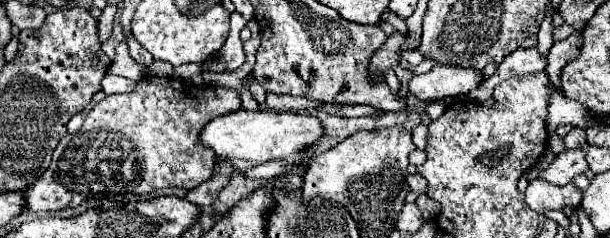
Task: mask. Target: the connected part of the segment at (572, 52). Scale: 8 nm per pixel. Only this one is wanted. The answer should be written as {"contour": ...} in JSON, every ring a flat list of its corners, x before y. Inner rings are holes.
{"contour":[[573,32,569,38,555,42,553,48,547,54,547,60,549,60,547,74,549,74,549,80,553,82,553,86,557,88,559,94,563,94,561,80,559,80,559,76,563,72,563,66,579,56,579,48,581,48,581,34]]}

